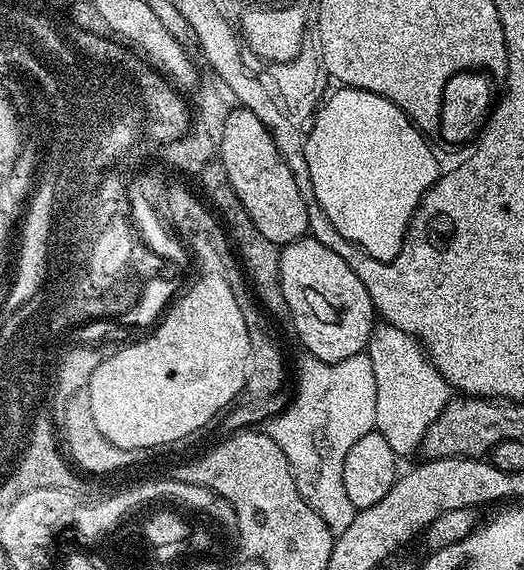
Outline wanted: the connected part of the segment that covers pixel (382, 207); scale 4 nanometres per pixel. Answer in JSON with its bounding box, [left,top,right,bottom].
[305,87,440,262]

